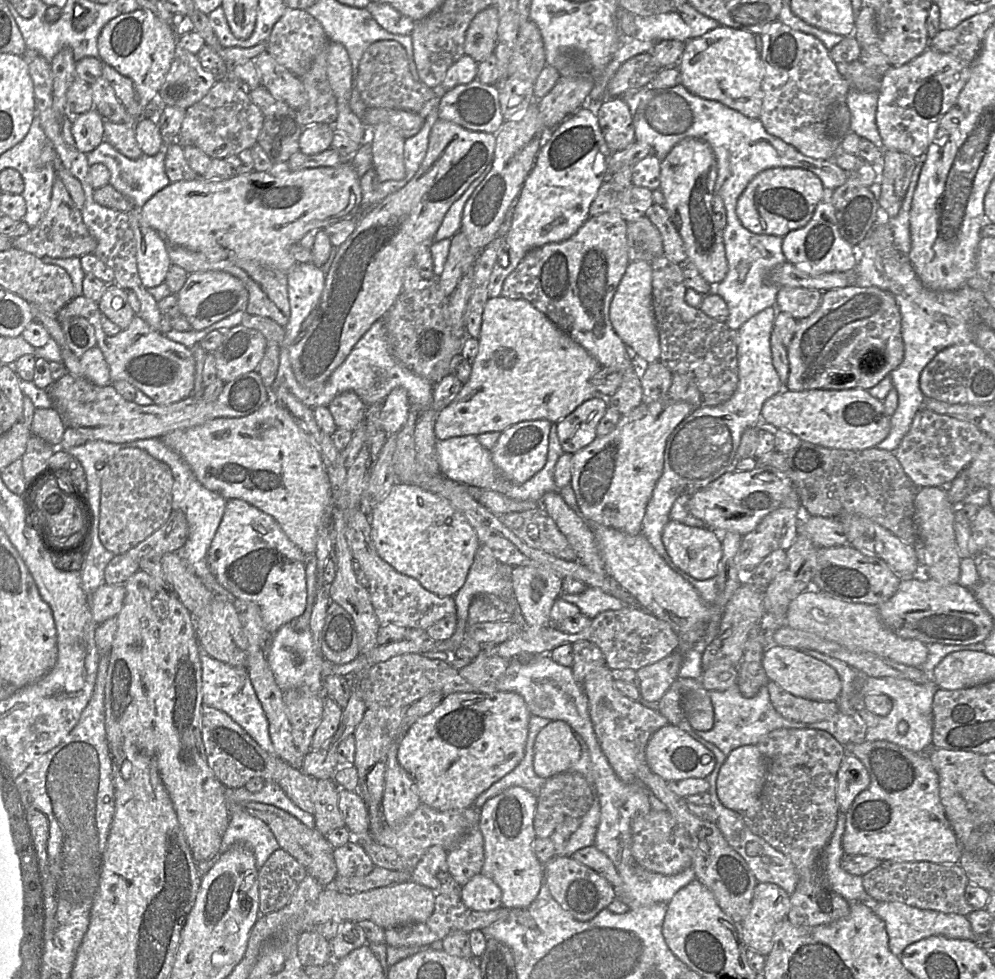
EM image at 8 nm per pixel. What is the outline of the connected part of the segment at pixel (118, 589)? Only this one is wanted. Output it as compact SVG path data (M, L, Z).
M104 584L89 596L89 608L96 624L116 617L123 606L126 590L123 584Z

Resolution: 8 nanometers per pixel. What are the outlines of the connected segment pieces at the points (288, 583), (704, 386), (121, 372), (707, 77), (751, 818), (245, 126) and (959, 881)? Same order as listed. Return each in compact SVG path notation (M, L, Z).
M241 499L227 500L207 553L208 567L217 581L235 598L257 604L270 634L305 611L306 560L307 556L291 542L272 516Z
M664 254L650 264L653 309L661 348L659 361L672 373L691 375L701 393L703 405L723 404L733 396L739 381L737 331L726 322L719 322L700 308L686 303L687 287L681 265L670 261Z
M83 295L74 297L57 315L59 323L72 317L83 317L94 327L97 347L108 364L112 382L129 382L148 396L154 405L159 406L170 405L192 396L195 359L189 348L154 331L137 314L126 329L115 336L107 336L102 329L101 316L98 303Z
M719 26L700 37L685 42L677 64L680 83L692 94L715 100L742 113L759 119L763 103L761 40L753 33Z
M795 728L773 730L757 743L757 747L766 761L766 780L756 808L742 814L747 827L786 855L796 869L798 882L794 892L790 894L788 921L794 926L813 927L845 918L850 912L850 903L831 888L826 876L824 858L824 850L837 824L837 774L844 757L848 754L845 747L828 732Z
M231 80L217 81L203 99L186 110L179 139L174 143L196 147L211 158L237 156L258 144L263 122L263 113L252 102L244 86Z
M883 861L864 876L863 887L878 902L900 902L923 910L969 915L975 909L966 900L965 889L970 883L959 864L937 864L927 861Z

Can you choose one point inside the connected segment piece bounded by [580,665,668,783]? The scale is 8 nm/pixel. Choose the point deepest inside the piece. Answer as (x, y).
(623, 727)

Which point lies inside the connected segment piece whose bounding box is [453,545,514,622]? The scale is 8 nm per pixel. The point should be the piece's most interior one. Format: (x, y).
(483, 577)

